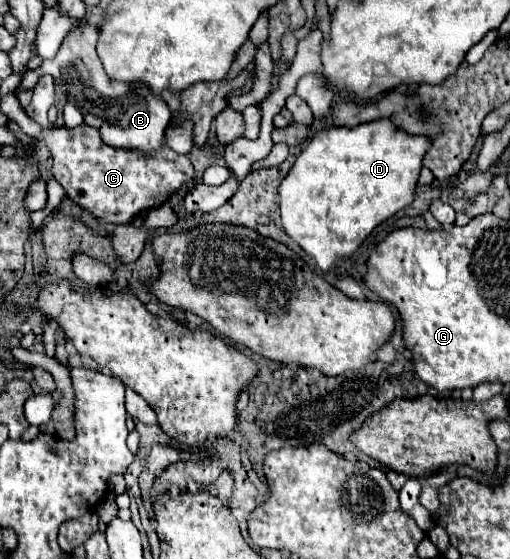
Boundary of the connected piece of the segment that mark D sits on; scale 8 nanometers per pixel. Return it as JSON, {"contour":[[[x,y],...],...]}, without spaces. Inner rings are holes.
{"contour":[[[387,118],[365,122],[355,128],[333,126],[315,132],[279,186],[281,222],[285,232],[319,264],[321,270],[329,270],[339,258],[353,254],[375,226],[413,202],[421,160],[429,146],[431,140],[427,136],[411,136]]]}

